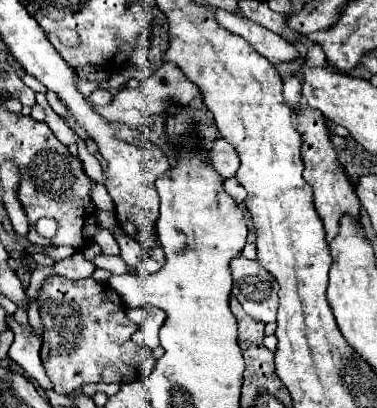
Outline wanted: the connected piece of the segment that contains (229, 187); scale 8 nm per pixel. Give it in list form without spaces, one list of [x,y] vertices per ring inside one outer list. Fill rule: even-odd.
[[[228,178],[228,180],[224,180],[224,192],[226,192],[228,196],[232,196],[238,204],[242,204],[244,198],[246,198],[246,190],[238,184],[236,178]]]

